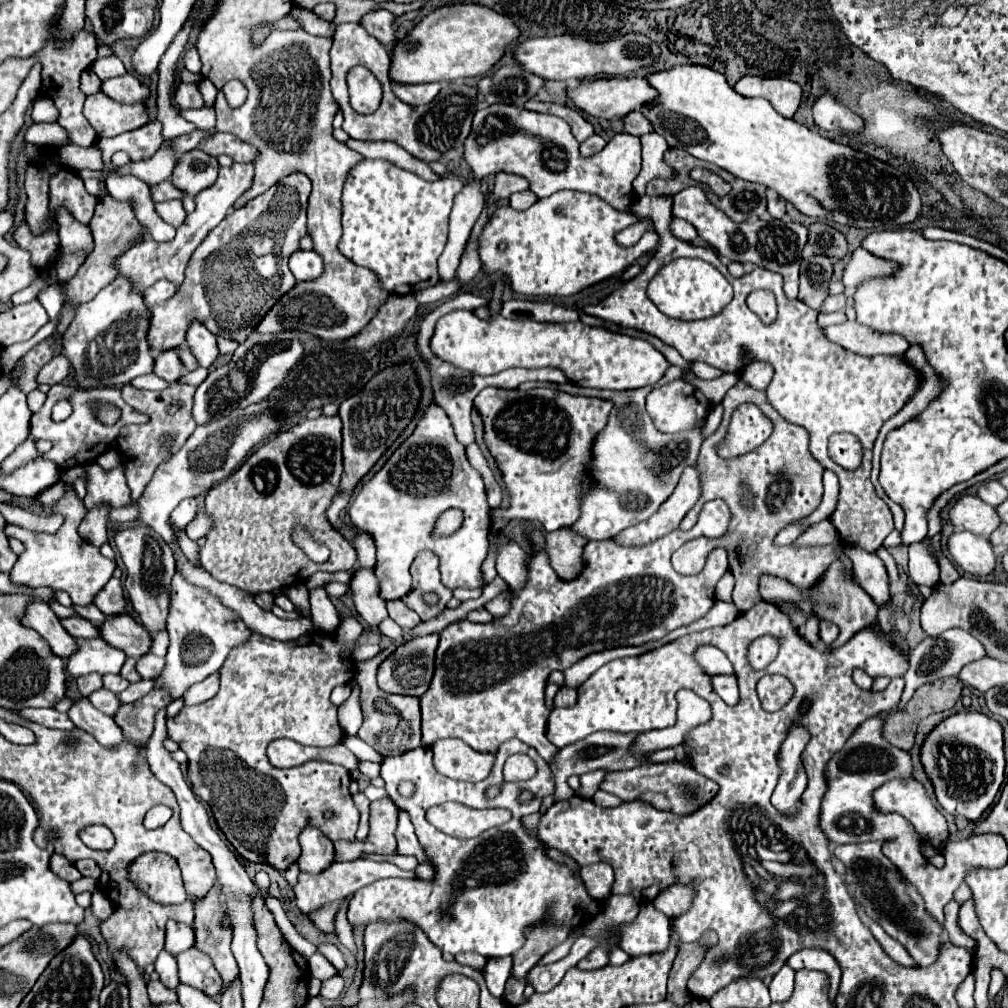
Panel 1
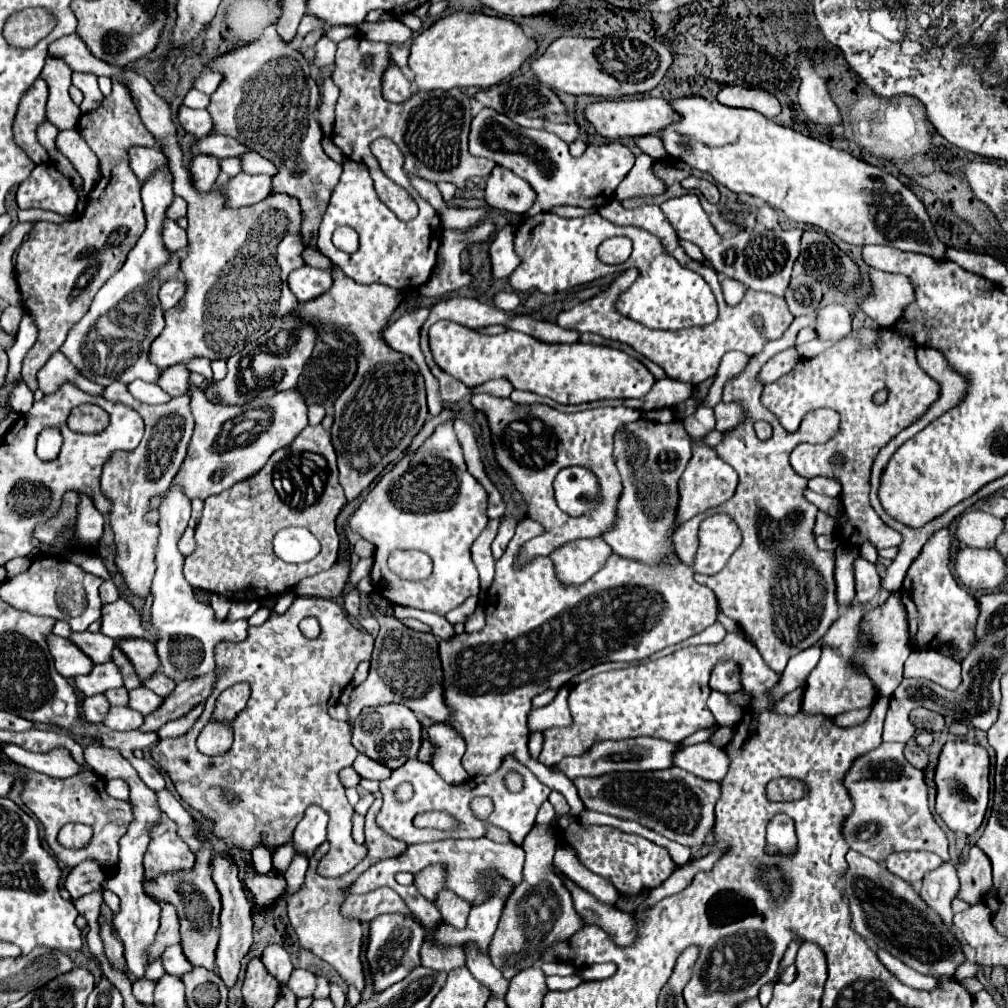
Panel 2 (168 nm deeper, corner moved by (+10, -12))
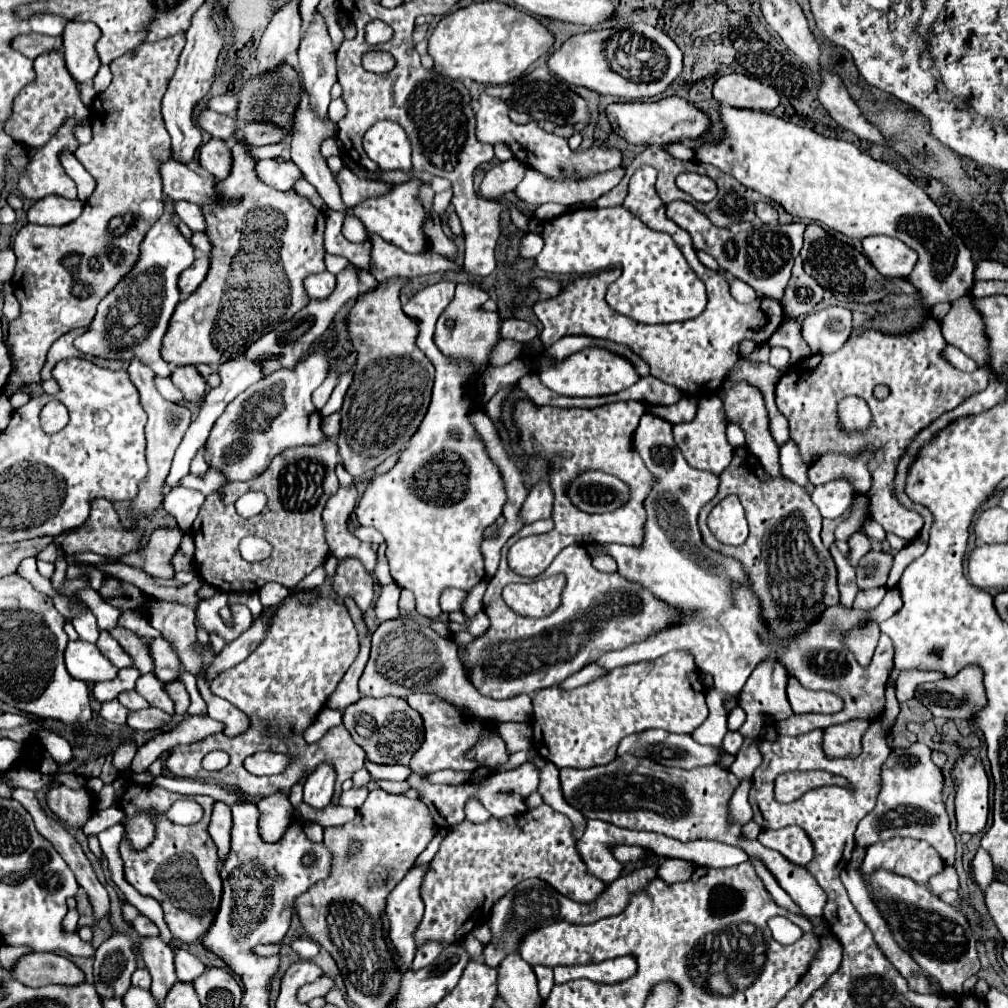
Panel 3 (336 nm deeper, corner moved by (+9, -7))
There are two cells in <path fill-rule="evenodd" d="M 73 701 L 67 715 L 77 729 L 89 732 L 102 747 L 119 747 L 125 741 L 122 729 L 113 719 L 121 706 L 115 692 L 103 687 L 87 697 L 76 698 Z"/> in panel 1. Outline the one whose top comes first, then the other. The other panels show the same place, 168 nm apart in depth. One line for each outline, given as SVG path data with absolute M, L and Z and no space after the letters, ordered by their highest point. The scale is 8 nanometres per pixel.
M104 687L99 688L98 691L92 692L87 698L94 708L97 708L99 712L107 716L115 716L115 712L117 712L118 707L121 706L117 694L104 689Z
M87 697L76 698L73 701L67 715L77 729L89 732L102 747L119 747L125 741L122 729L114 722L112 716L99 712Z

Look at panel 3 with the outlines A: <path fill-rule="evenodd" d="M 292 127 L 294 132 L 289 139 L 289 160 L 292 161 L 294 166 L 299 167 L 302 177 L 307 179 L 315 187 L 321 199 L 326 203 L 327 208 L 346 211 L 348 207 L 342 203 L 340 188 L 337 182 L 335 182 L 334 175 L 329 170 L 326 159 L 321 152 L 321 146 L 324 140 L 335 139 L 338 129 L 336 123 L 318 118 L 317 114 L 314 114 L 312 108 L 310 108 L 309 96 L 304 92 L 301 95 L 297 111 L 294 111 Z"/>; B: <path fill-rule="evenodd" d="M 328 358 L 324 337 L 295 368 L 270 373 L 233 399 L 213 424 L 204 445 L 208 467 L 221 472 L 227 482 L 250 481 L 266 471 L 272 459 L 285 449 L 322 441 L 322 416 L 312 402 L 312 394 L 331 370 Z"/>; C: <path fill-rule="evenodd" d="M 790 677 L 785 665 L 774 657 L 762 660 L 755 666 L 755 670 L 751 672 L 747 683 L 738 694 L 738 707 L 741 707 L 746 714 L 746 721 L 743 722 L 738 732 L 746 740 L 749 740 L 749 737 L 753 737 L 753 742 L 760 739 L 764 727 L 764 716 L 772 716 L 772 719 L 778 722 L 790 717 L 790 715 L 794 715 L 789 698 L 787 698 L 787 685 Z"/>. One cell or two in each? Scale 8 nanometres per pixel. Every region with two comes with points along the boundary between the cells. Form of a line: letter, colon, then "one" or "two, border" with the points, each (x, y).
A: one
B: one
C: one

